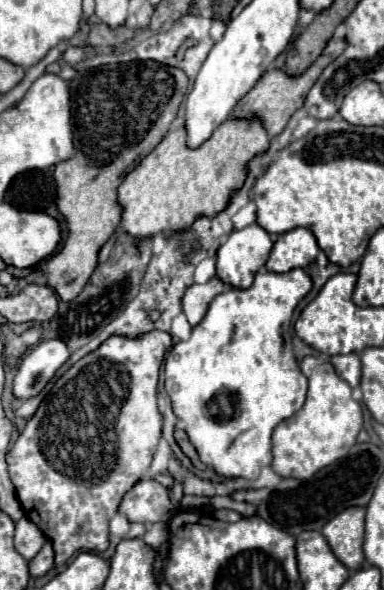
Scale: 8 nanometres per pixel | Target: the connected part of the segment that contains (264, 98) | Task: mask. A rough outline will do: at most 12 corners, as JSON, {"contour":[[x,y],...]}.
{"contour":[[326,49],[302,75],[270,69],[232,117],[262,119],[270,137],[304,105],[310,87],[344,49]]}

